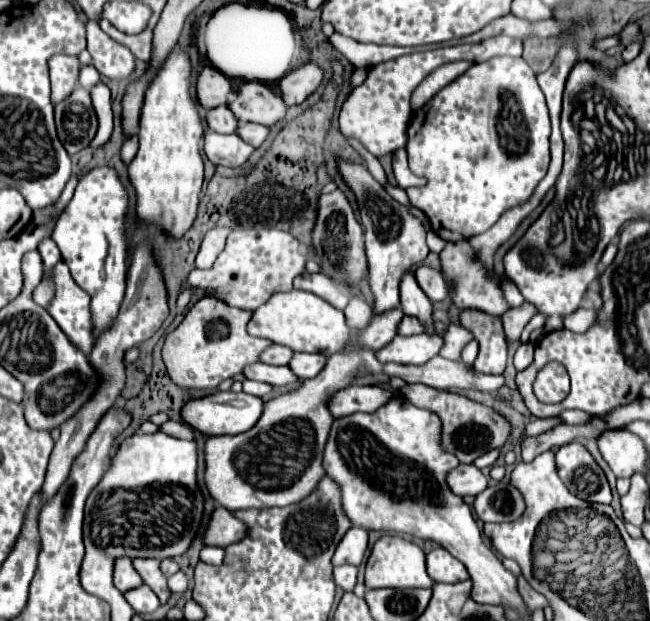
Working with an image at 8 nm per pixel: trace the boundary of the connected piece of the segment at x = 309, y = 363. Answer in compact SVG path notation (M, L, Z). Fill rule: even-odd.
M294 353L292 361L290 361L290 369L300 379L316 377L322 371L324 365L326 365L326 355L324 353Z

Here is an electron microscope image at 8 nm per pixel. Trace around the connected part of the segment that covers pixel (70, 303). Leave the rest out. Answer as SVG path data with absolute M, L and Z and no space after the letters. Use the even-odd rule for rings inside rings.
M64 261L52 267L54 297L48 305L48 313L68 335L68 339L86 355L92 351L96 337L92 333L92 313L90 313L90 295L82 291Z

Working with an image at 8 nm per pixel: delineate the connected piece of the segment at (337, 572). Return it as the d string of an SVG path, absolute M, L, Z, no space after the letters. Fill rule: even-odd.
M340 565L334 567L334 581L338 587L342 587L344 591L352 591L356 585L356 573L358 569L354 565Z

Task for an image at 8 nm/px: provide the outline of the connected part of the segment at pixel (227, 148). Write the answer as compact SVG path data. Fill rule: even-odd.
M208 129L204 135L204 153L214 165L240 167L250 159L254 147L242 141L238 135L220 135Z

